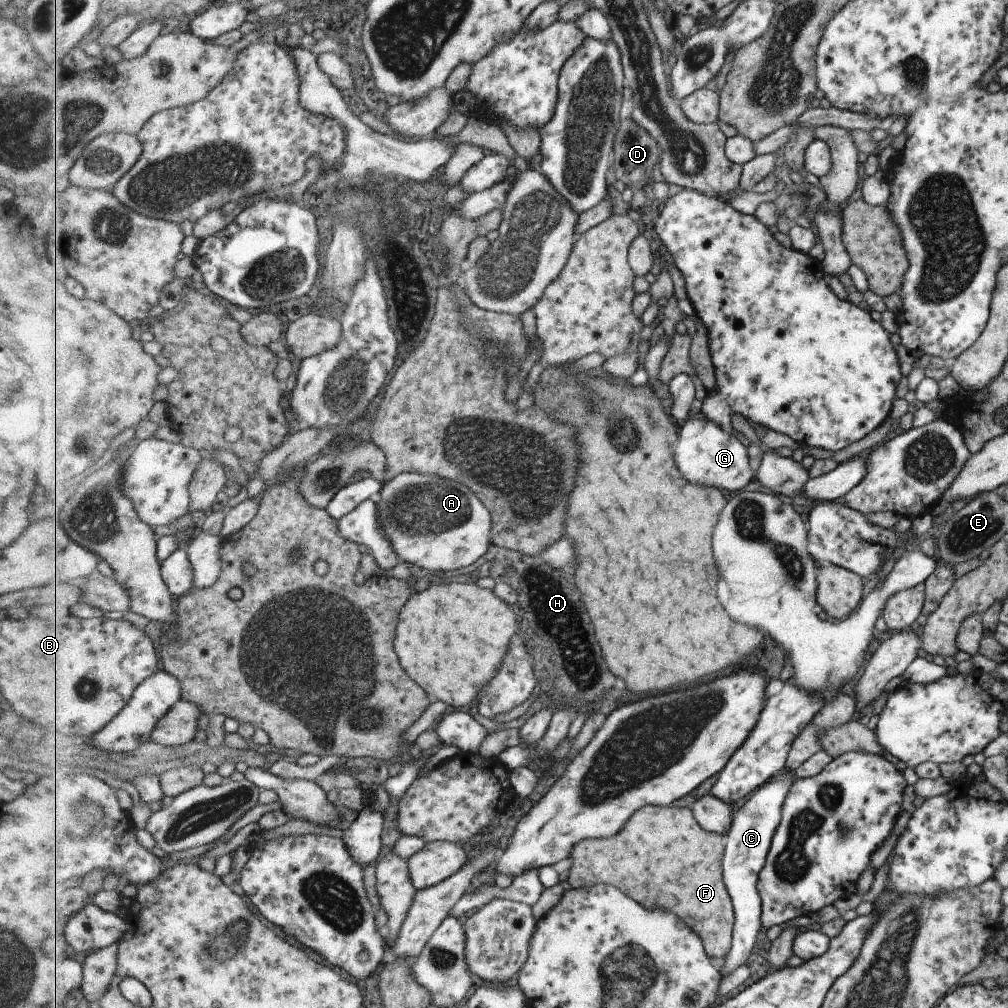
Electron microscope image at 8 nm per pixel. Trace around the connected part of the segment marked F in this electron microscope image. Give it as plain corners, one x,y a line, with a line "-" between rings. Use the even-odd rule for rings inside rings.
648,806
616,838
588,839
577,845
568,881
573,888
608,882
620,886
650,910
662,908
682,916
690,922
690,928
706,938
710,958
722,960
732,952
737,930
733,895
724,882
726,845
727,837
706,832
690,808

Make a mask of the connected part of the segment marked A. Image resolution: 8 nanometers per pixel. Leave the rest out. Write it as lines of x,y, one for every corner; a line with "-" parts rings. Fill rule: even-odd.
402,472
398,474
396,478
392,480
384,481
385,488
380,492
380,495
376,499
376,504
380,508
380,522
386,530
386,534
390,536
396,552
400,554
400,562
406,562
406,564
412,564
413,567
416,567
421,572
464,572
472,568
472,564
476,564
482,556
488,554
490,551
493,542
493,530
494,530
494,521
493,514
490,512
489,507
486,506
485,502
482,502
482,499
464,482
460,480
454,480
452,478
446,479
440,474
424,474
424,472

